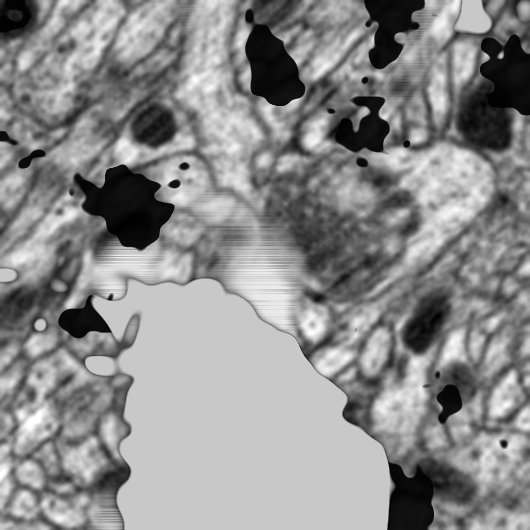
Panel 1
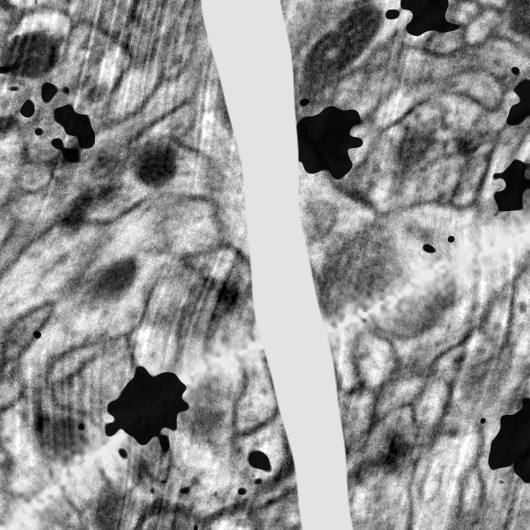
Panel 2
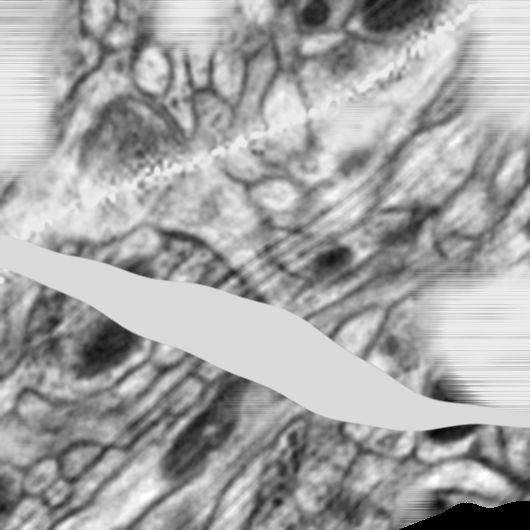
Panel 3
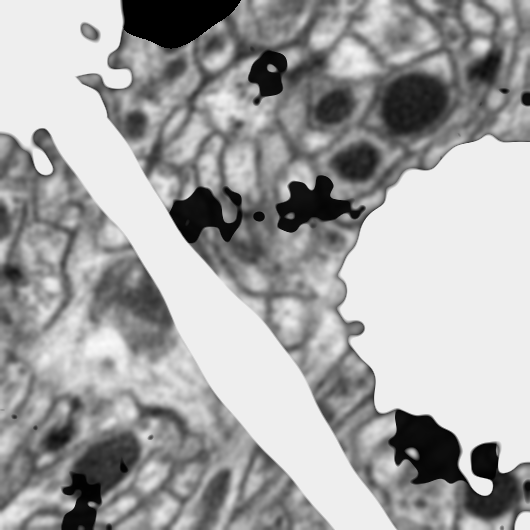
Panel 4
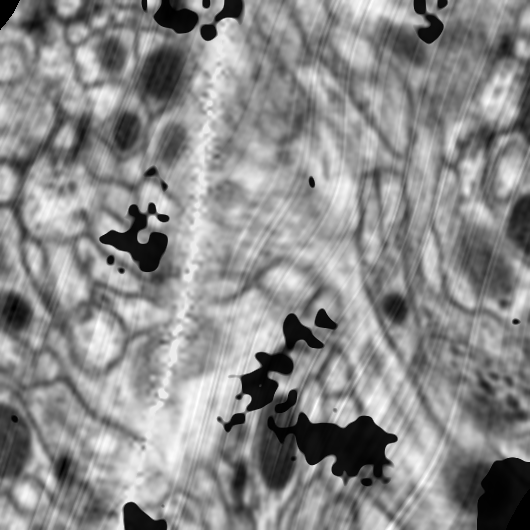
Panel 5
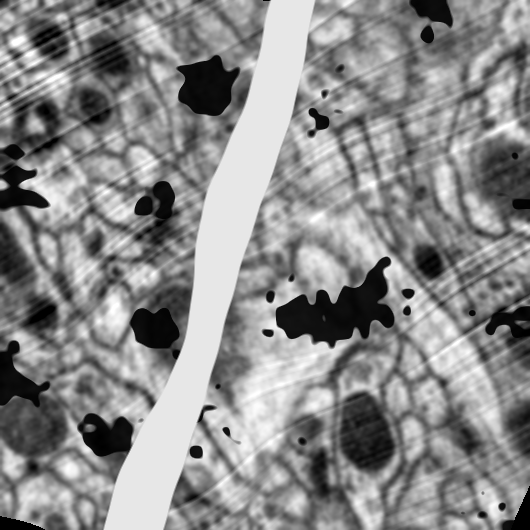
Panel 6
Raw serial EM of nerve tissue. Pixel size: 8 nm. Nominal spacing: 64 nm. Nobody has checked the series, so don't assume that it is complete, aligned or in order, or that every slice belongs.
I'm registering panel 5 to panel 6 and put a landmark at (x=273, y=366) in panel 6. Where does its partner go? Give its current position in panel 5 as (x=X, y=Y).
(x=222, y=365)

